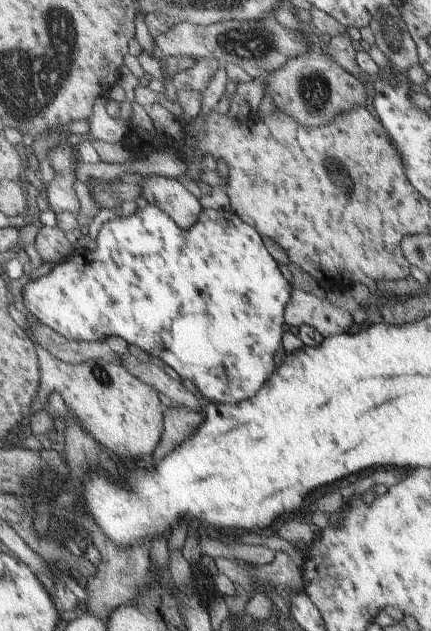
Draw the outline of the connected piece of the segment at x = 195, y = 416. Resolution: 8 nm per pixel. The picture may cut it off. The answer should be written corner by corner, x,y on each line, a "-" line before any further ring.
176,405
166,407
164,412
164,434
154,450
154,460
168,454
182,438
188,438
188,434
202,422
202,416
187,406

